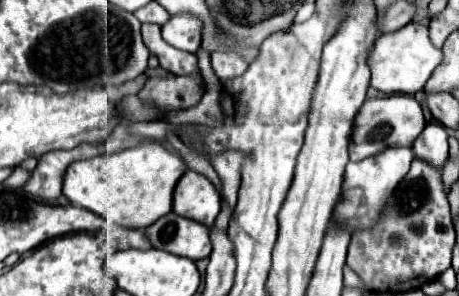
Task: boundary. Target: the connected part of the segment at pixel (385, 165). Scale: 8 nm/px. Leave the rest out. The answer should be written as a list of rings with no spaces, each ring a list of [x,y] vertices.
[[[394,146],[394,148],[386,148],[384,152],[380,152],[376,156],[370,156],[366,160],[348,162],[342,190],[346,190],[346,194],[350,194],[350,206],[336,204],[336,210],[342,210],[342,218],[350,218],[350,226],[354,226],[354,230],[374,224],[378,210],[382,210],[382,206],[386,204],[386,198],[392,194],[394,186],[398,186],[398,182],[408,174],[412,160],[414,160],[412,148]]]

